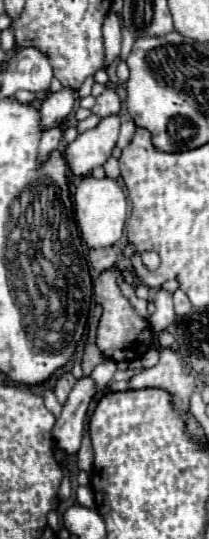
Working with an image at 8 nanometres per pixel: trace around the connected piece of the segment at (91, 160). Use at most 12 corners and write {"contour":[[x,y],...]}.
{"contour":[[104,117],[66,147],[74,175],[88,175],[112,155],[120,117]]}

